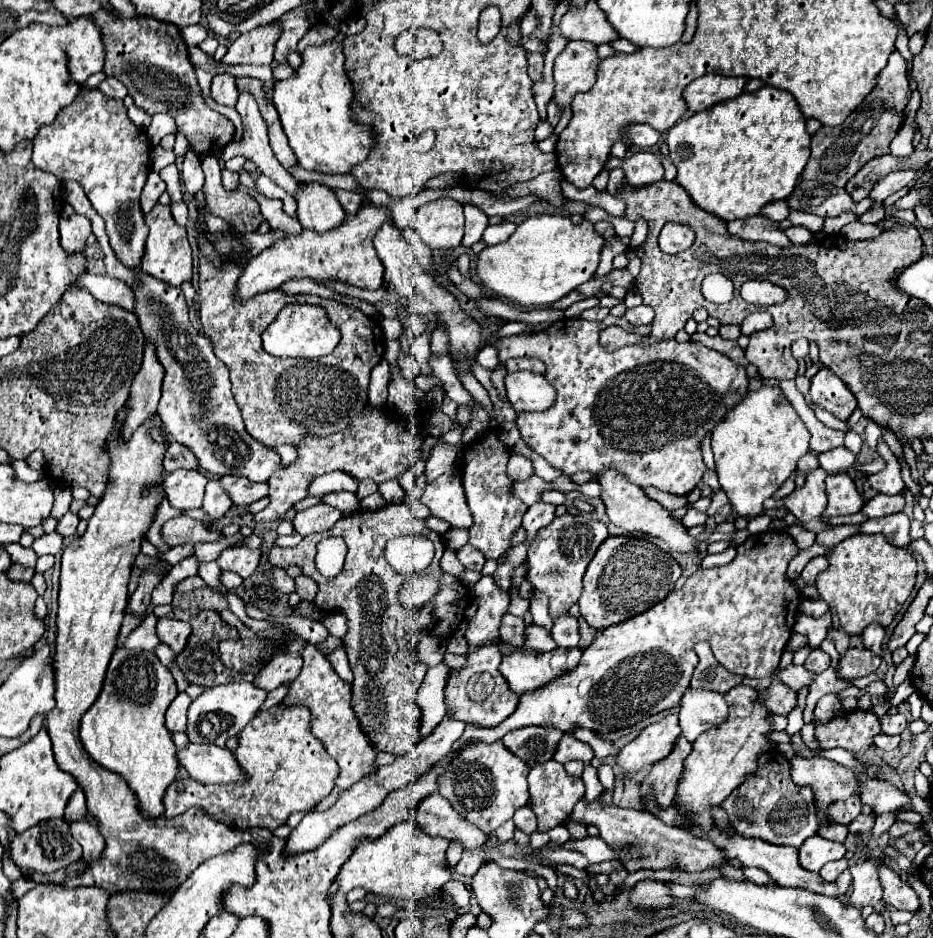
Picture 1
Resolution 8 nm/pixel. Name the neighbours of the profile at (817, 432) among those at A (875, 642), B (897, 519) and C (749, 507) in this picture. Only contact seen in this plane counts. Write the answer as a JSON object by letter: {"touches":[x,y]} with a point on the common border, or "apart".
{"A":"apart","B":"apart","C":{"touches":[805,427]}}

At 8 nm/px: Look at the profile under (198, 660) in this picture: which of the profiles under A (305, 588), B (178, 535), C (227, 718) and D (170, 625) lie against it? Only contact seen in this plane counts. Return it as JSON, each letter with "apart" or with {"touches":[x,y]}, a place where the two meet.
{"A":"apart","B":"apart","C":{"touches":[222,684]},"D":{"touches":[187,638]}}

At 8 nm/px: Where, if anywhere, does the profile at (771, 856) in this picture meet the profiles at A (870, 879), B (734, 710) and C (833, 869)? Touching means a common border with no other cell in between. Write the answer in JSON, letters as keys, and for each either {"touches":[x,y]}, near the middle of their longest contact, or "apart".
{"A":{"touches":[851,880]},"B":{"touches":[702,830]},"C":{"touches":[834,880]}}

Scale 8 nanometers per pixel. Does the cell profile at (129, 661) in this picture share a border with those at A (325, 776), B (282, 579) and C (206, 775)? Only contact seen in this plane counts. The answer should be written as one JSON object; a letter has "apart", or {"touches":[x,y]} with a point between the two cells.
{"A":{"touches":[164,793]},"B":"apart","C":{"touches":[174,757]}}

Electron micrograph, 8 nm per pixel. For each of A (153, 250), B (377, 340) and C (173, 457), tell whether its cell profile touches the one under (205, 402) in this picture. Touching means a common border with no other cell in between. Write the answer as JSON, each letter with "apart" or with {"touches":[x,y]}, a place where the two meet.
{"A":{"touches":[159,279]},"B":{"touches":[232,394]},"C":{"touches":[187,448]}}

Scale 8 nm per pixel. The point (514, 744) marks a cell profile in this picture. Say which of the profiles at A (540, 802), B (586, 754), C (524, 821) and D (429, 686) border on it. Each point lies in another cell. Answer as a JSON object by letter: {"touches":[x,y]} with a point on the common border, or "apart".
{"A":{"touches":[541,763]},"B":{"touches":[556,746]},"C":"apart","D":"apart"}

